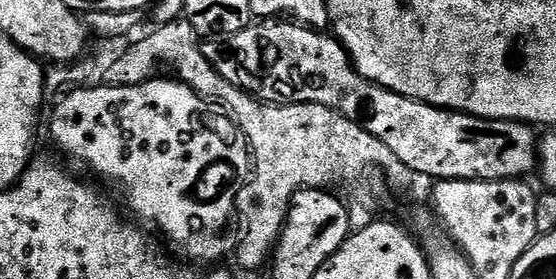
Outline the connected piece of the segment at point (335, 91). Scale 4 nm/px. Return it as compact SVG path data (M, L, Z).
M287 18L260 19L252 22L240 32L220 39L216 48L208 47L206 54L221 78L225 78L235 88L242 88L256 100L269 104L320 104L341 113L345 118L358 120L363 129L373 138L385 142L409 170L420 177L432 176L432 181L440 180L517 180L527 178L536 171L539 163L540 137L530 124L518 120L486 120L480 116L469 116L466 112L453 112L446 108L435 108L408 96L383 88L360 76L350 56L334 35L292 22Z

